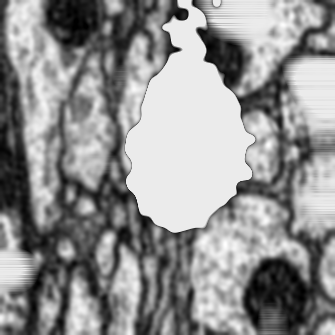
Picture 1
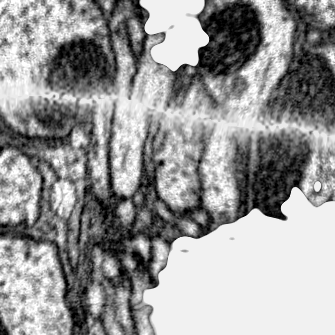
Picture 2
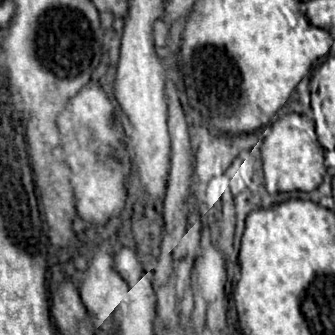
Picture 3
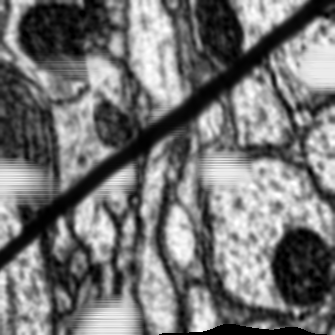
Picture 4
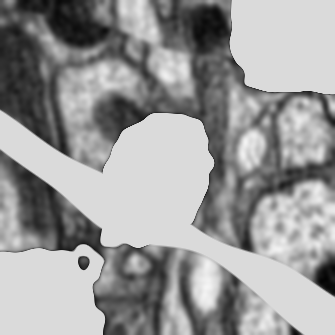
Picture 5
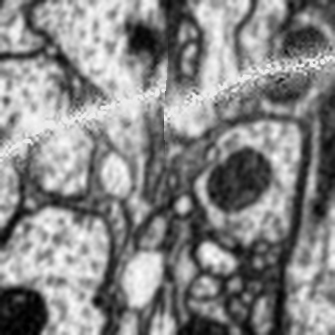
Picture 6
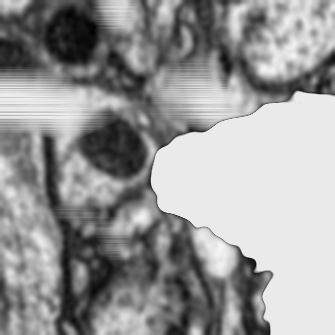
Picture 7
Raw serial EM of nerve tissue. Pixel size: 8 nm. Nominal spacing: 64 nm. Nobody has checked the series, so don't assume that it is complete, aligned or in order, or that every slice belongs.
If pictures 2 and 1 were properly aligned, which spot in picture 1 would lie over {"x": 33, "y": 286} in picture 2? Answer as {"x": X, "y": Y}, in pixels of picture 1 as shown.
{"x": 222, "y": 242}

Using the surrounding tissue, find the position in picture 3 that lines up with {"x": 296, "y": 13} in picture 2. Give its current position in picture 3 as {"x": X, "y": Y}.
{"x": 0, "y": 31}

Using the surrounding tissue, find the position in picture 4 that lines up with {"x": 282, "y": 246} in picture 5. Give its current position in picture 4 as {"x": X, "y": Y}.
{"x": 242, "y": 222}

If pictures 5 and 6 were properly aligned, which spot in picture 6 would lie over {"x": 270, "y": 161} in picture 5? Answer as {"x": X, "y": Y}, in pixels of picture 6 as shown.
{"x": 96, "y": 188}

